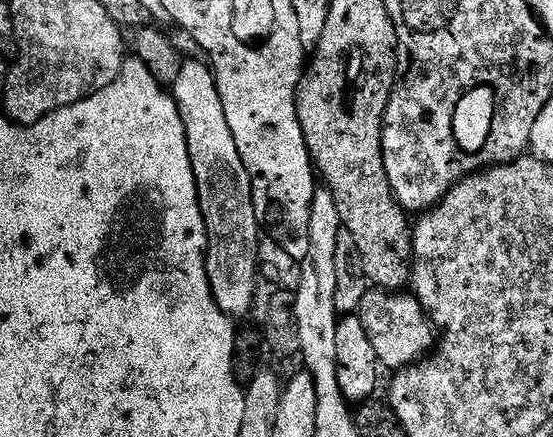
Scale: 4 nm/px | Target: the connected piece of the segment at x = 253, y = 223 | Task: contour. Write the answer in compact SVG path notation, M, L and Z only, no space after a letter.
M184 60L179 66L177 79L171 86L171 94L178 105L178 113L185 127L187 150L198 185L199 206L207 228L207 278L211 294L220 311L232 319L239 319L242 313L250 311L251 304L255 301L255 280L260 280L261 277L261 226L253 207L252 183L245 165L241 162L241 155L229 130L229 123L225 119L224 104L221 103L220 92L217 91L214 70L204 60Z

